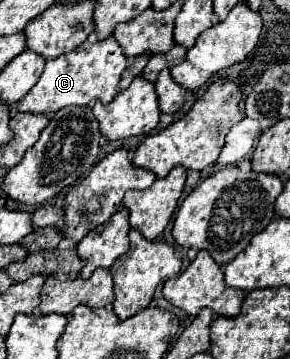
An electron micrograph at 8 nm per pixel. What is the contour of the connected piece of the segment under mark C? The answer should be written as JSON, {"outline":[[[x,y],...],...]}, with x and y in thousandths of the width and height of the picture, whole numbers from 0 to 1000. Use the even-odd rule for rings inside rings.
{"outline":[[[383,100],[300,134],[266,134],[252,145],[210,150],[210,162],[155,173],[155,195],[134,228],[86,273],[66,279],[59,306],[114,318],[190,318],[224,295],[300,295],[314,279],[376,290],[410,256],[410,212],[431,189],[438,167],[417,156],[417,134],[403,134],[403,117],[390,117]]]}

